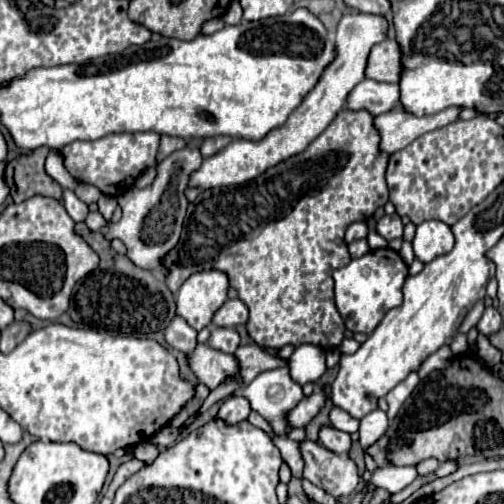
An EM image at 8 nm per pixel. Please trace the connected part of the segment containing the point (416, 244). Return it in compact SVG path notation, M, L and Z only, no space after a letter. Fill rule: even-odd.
M437 219L417 225L417 233L413 239L413 251L415 251L415 257L419 257L419 261L429 263L439 255L449 253L451 249L453 249L453 233L449 225Z

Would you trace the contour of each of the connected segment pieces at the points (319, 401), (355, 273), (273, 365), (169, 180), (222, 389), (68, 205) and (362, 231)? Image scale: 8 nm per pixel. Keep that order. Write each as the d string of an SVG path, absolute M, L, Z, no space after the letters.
M321 387L319 391L311 393L309 397L303 397L291 411L287 411L287 425L289 429L305 429L311 419L325 407L325 401L329 399L329 393L327 393L327 387Z
M389 247L369 251L359 259L333 273L335 279L335 303L345 321L345 327L353 333L371 335L377 323L385 317L385 311L401 305L401 287L407 277L407 265L401 255Z
M257 343L239 347L235 351L235 357L237 357L239 365L241 365L241 381L243 381L243 385L249 385L261 371L269 371L269 369L277 369L277 367L287 365L285 359L277 357L275 353L265 351Z
M185 145L183 149L165 157L157 165L157 177L149 187L145 187L145 189L131 187L129 191L125 191L119 197L123 217L117 223L107 223L105 239L107 241L121 239L127 247L127 257L137 267L165 273L165 269L161 267L161 257L169 249L173 249L179 241L183 219L185 219L185 209L189 205L185 191L189 187L189 179L191 179L193 171L197 171L197 167L201 167L201 163L203 163L203 157L201 157L199 149L191 147L191 145Z
M227 379L223 385L219 385L217 389L213 389L213 391L211 391L211 395L205 399L205 403L203 403L203 407L201 407L201 413L203 413L203 411L207 411L207 409L209 409L213 403L223 401L225 397L229 397L229 395L231 395L231 393L233 393L237 387L239 387L239 383L237 383L237 381Z
M65 189L65 191L63 191L61 203L63 203L65 211L69 213L69 217L71 217L73 221L77 221L77 223L79 223L79 221L85 221L89 209L87 209L87 205L85 205L83 201L77 199L77 195L75 195L71 189Z
M355 221L355 223L349 225L347 235L345 235L345 241L351 243L351 241L357 241L357 239L365 239L365 237L367 237L367 223Z

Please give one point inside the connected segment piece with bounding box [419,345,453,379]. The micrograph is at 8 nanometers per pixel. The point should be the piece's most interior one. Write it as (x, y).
(441, 357)

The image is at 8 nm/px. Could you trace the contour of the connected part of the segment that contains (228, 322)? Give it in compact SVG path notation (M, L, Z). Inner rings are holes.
M229 299L223 303L223 307L215 313L213 323L219 327L235 327L241 323L247 323L249 309L241 299Z

